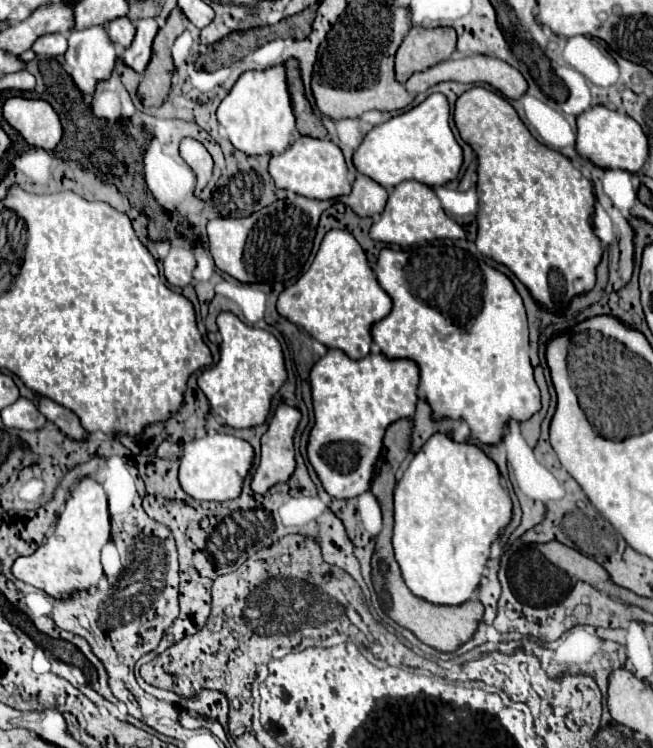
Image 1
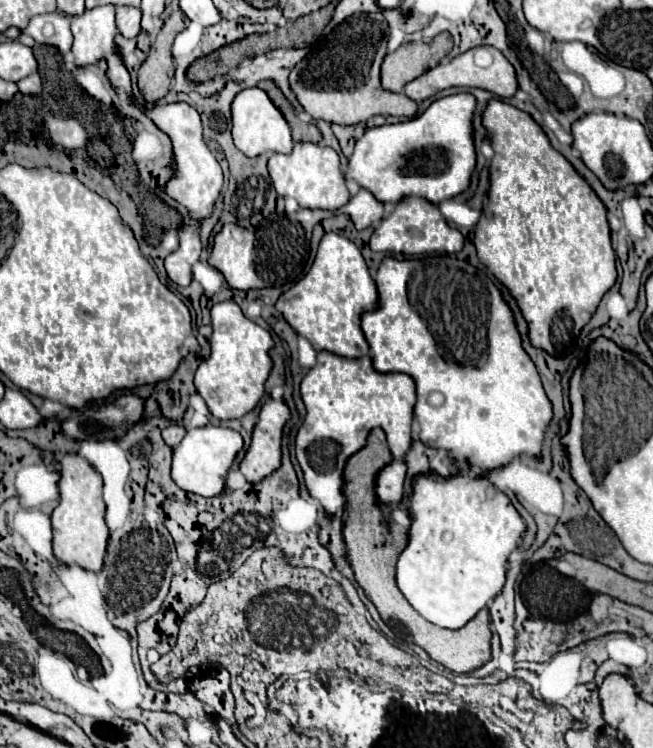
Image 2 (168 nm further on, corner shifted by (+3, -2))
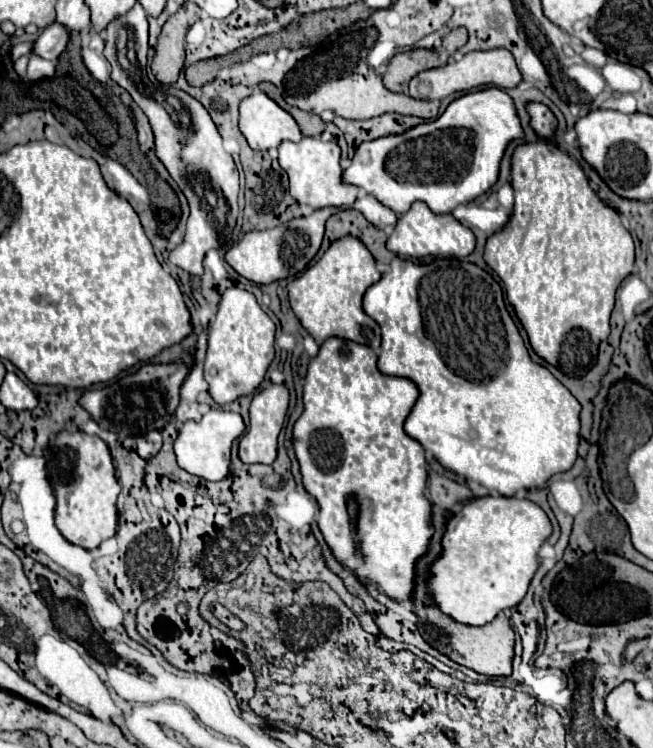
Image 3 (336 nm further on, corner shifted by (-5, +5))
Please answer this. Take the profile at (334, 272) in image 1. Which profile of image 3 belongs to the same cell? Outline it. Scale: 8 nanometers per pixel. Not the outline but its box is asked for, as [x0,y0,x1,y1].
[288,235,380,351]

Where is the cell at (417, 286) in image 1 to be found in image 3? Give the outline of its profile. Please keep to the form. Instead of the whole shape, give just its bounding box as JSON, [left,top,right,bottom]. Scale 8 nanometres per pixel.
[364,257,580,495]

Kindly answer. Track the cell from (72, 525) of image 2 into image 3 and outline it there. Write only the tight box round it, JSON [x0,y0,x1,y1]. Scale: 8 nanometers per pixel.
[48,431,120,551]

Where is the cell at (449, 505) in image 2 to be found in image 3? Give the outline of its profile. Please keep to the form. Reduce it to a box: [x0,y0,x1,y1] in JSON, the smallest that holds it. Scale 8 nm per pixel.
[426,497,552,625]

